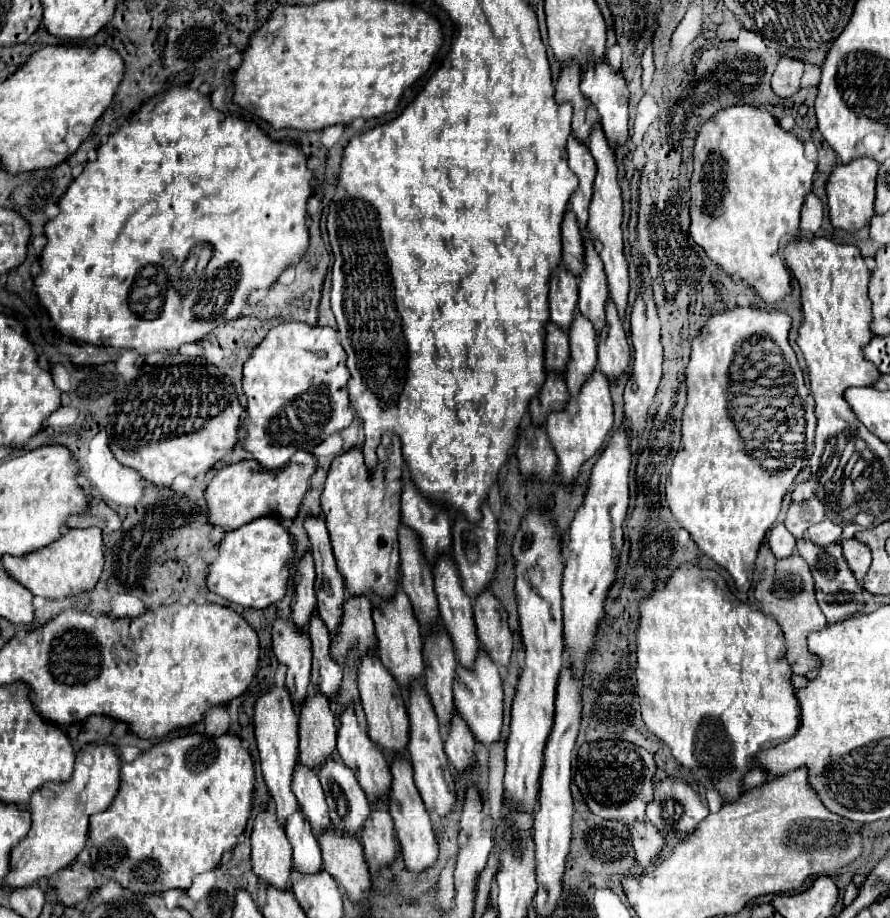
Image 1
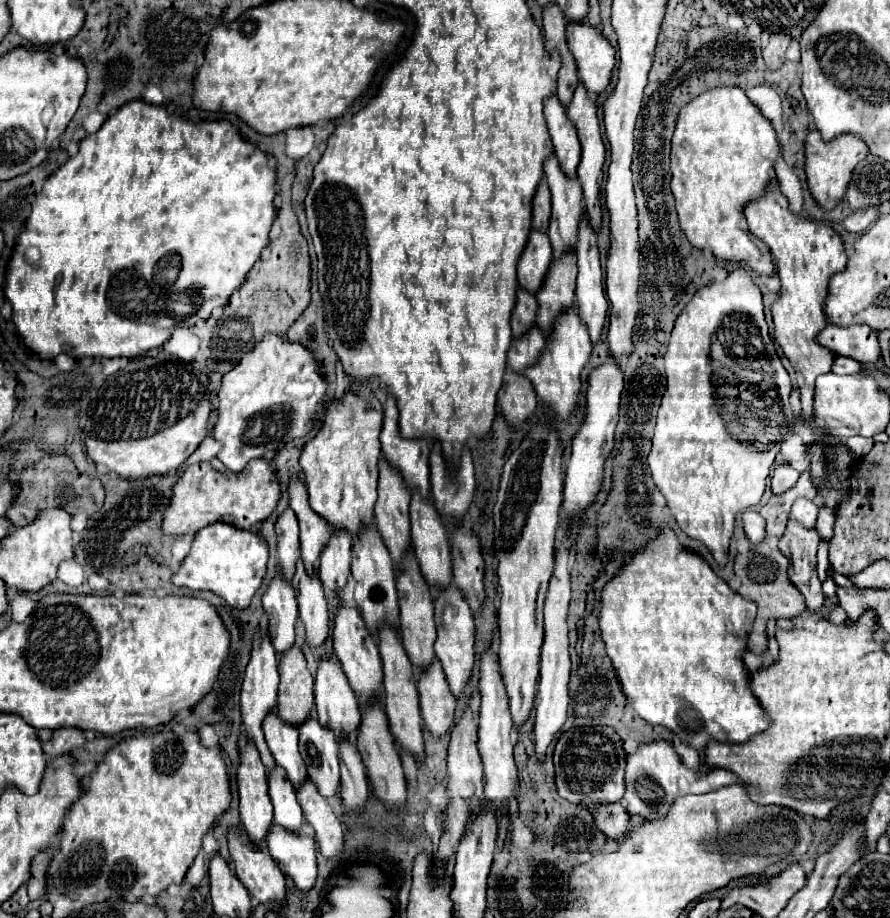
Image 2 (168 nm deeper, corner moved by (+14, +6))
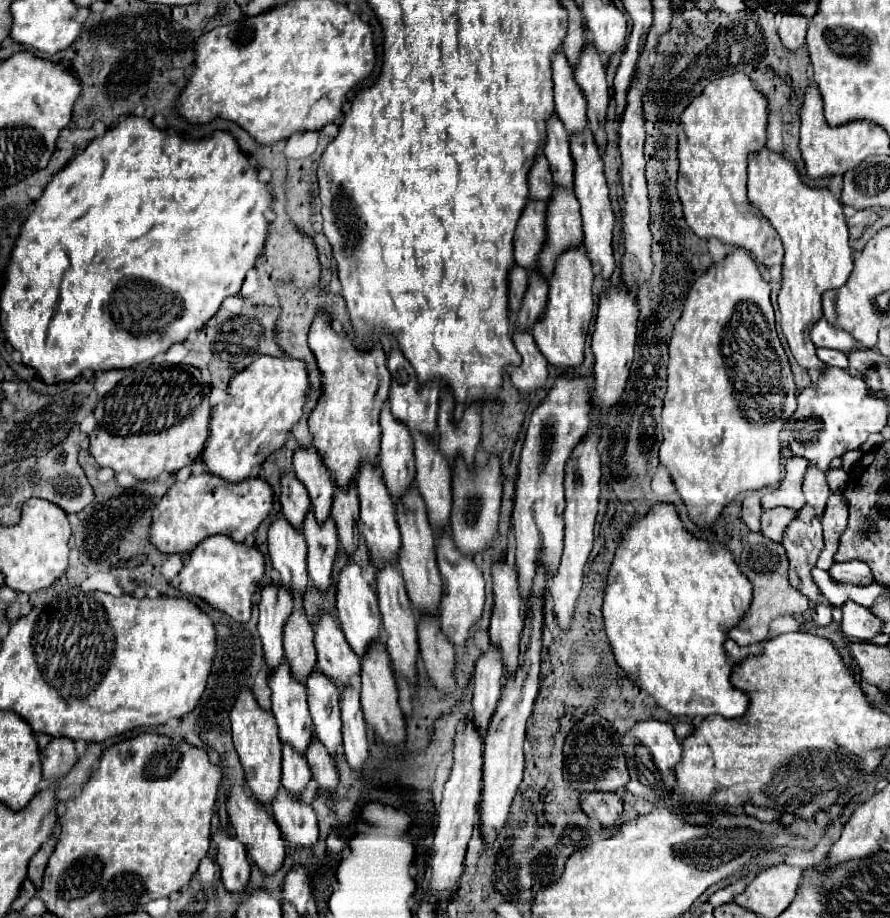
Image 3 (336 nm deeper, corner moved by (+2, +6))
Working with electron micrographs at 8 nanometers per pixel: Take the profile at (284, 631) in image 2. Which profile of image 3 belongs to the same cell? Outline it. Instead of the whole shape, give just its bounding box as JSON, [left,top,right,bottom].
[268,515,308,595]

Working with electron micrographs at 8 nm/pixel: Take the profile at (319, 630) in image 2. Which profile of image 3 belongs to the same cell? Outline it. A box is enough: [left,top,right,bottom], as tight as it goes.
[302,509,338,589]

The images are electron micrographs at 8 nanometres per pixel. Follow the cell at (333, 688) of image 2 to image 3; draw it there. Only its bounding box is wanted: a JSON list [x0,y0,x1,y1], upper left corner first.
[314,609,360,689]

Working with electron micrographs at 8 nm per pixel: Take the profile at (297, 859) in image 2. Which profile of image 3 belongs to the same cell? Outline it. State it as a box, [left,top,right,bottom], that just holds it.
[272,785,318,847]

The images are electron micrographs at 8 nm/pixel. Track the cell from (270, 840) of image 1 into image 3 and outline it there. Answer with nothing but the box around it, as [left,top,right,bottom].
[230,689,282,805]

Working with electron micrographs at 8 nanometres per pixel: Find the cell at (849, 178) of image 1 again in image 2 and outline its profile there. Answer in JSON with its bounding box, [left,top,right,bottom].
[806,129,868,211]

